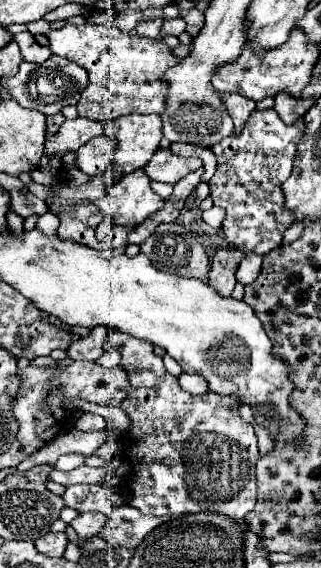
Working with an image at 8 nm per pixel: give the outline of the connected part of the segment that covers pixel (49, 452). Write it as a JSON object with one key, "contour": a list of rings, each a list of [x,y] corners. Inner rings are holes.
{"contour":[[[75,428],[69,432],[61,432],[55,436],[55,440],[47,442],[43,448],[29,454],[17,466],[17,470],[25,472],[25,470],[31,470],[33,466],[39,466],[39,464],[57,462],[59,456],[69,454],[69,452],[79,452],[83,456],[91,456],[105,442],[105,438],[107,438],[107,432],[79,432]]]}

